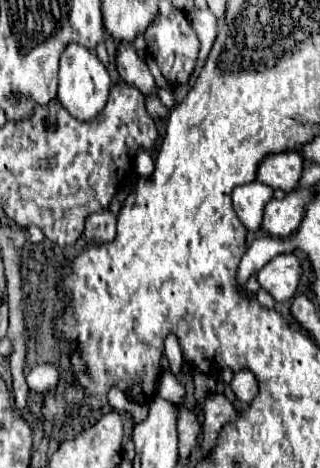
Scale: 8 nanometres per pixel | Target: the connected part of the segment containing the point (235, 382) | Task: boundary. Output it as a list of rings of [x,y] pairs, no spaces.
[[[241,370],[233,376],[231,380],[231,390],[233,394],[237,396],[239,402],[243,404],[249,404],[255,394],[257,394],[257,382],[255,382],[255,376],[249,372],[249,370]]]

